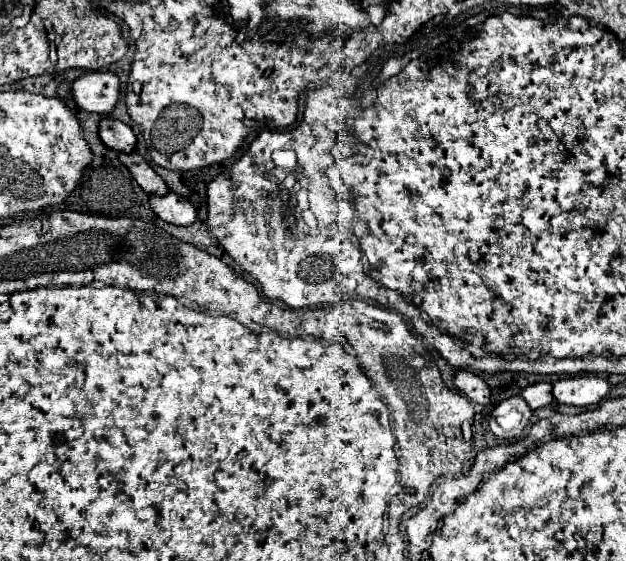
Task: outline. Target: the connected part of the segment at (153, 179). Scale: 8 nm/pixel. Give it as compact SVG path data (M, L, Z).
M132 152L132 154L118 154L118 158L132 172L134 180L142 186L144 192L160 194L160 196L170 192L166 182L148 166L148 162L140 154L136 154L136 152Z

